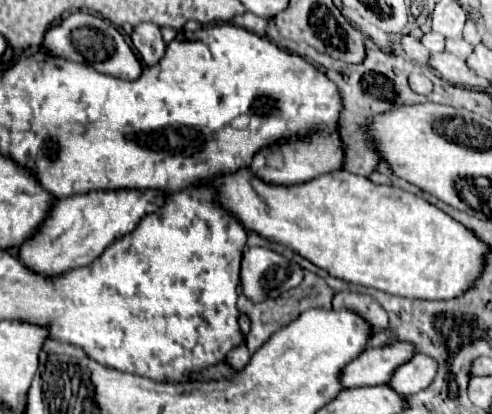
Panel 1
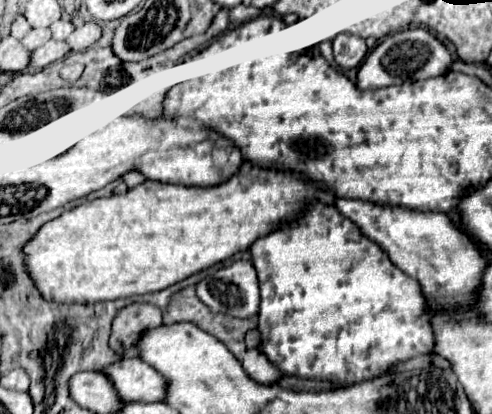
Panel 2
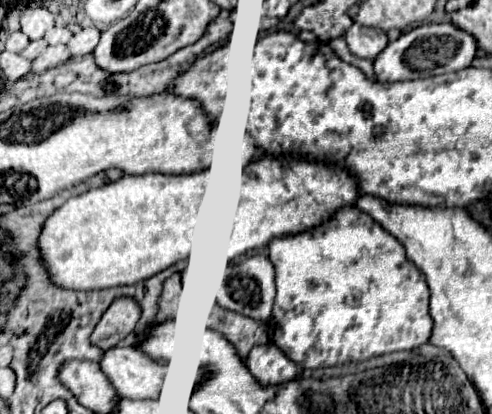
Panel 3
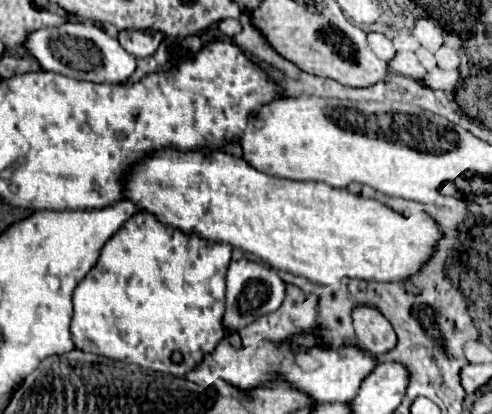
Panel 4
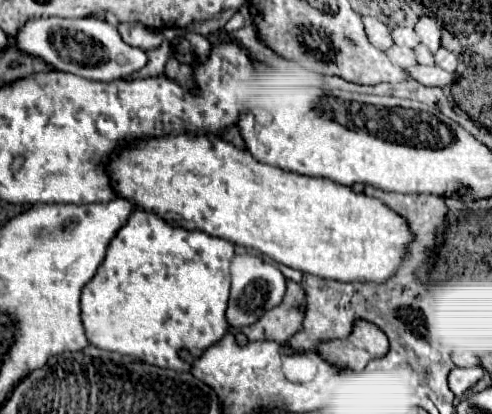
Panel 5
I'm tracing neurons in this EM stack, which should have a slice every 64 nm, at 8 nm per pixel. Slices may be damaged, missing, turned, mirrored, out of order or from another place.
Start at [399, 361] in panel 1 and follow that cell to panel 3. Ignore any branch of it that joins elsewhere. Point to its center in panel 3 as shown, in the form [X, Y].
[133, 377]

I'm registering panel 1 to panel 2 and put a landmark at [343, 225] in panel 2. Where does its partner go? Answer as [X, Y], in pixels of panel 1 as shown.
[151, 217]

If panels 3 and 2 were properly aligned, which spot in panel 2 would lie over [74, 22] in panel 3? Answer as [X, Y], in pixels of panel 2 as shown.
[85, 15]

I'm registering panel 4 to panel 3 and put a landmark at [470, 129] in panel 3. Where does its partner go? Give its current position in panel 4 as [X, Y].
[36, 130]

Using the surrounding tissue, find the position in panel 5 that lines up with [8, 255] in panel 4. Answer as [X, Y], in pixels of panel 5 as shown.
[14, 249]

